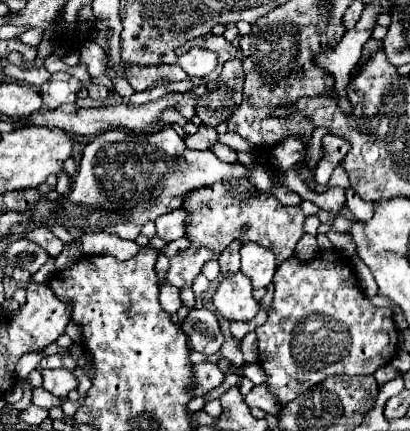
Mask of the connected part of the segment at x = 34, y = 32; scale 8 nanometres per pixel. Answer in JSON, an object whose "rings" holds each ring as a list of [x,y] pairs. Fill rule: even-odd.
{"rings":[[[30,28],[23,34],[21,34],[18,38],[25,44],[36,47],[41,42],[43,38],[43,30],[39,28]]]}

